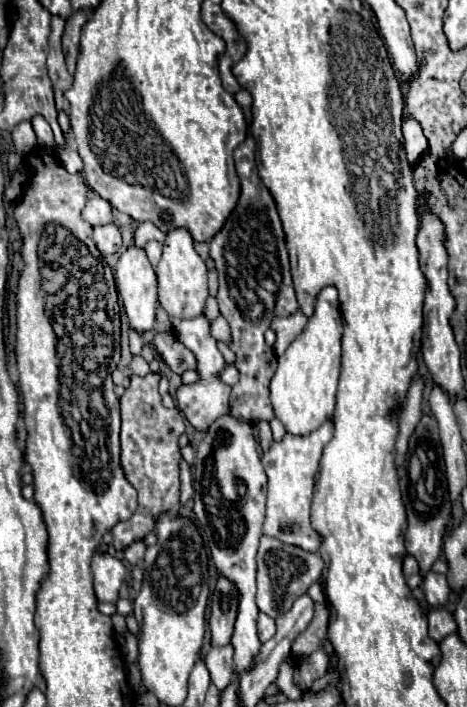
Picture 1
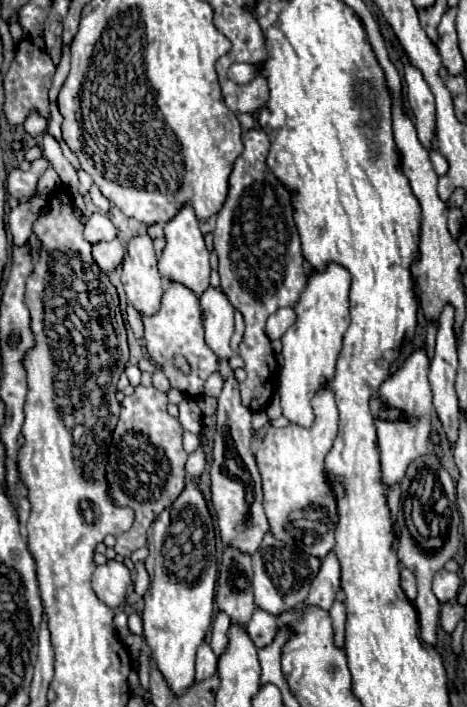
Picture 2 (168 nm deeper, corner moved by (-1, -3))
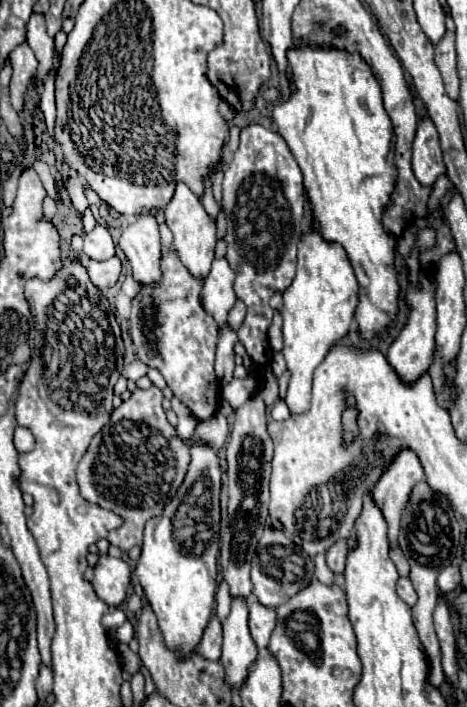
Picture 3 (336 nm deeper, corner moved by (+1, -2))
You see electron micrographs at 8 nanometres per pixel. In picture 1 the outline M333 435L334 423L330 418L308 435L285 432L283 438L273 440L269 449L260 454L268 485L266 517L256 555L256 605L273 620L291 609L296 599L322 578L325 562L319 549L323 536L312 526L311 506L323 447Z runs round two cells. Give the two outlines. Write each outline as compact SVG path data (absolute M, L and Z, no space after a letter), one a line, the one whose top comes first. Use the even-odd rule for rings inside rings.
M332 418L327 419L316 431L308 435L285 432L279 441L273 440L267 451L261 451L261 464L267 474L266 517L262 534L279 539L282 543L318 553L323 536L312 526L311 506L314 498L315 476L318 472L323 447L334 435Z
M262 534L256 555L256 605L260 612L273 620L286 613L310 585L321 581L325 562L321 554L310 553L301 547L282 543L279 539Z

